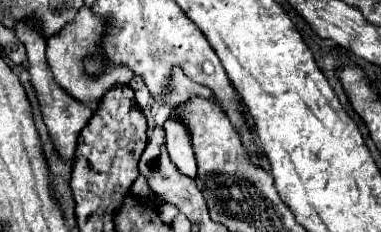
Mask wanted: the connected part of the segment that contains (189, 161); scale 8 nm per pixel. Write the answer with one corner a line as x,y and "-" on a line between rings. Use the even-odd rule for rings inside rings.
167,119
163,129
165,129
165,143
167,143
167,151
169,151
171,161
177,165
177,169
183,175
195,177
197,163
195,163
195,155
193,155
191,143
189,143
187,129
175,119

